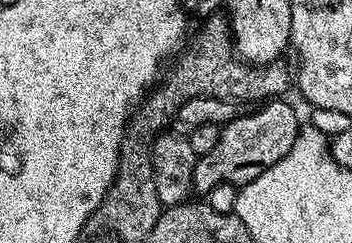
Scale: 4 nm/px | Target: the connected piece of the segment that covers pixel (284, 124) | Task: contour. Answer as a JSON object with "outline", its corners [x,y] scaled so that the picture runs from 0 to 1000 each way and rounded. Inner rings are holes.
{"outline":[[[813,412],[759,416],[753,428],[722,444],[736,444],[736,453],[722,453],[713,469],[679,465],[673,486],[662,486],[659,498],[628,523],[614,576],[614,609],[602,609],[602,626],[571,638],[551,683],[548,778],[554,786],[563,790],[565,782],[568,802],[585,807],[597,782],[625,757],[653,757],[685,774],[702,749],[727,741],[727,724],[739,724],[739,708],[773,691],[773,675],[784,675],[784,658],[807,658],[807,642],[818,642],[830,593],[847,572],[852,506],[847,506],[844,461],[818,424],[801,416]]]}

